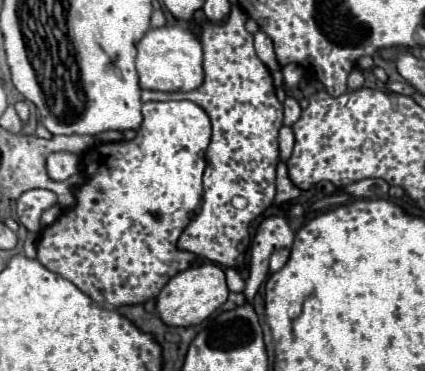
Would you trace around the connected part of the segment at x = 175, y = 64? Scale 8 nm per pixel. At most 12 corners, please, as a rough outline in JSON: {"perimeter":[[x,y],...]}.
{"perimeter":[[181,24],[151,28],[137,44],[139,84],[191,92],[203,50]]}

